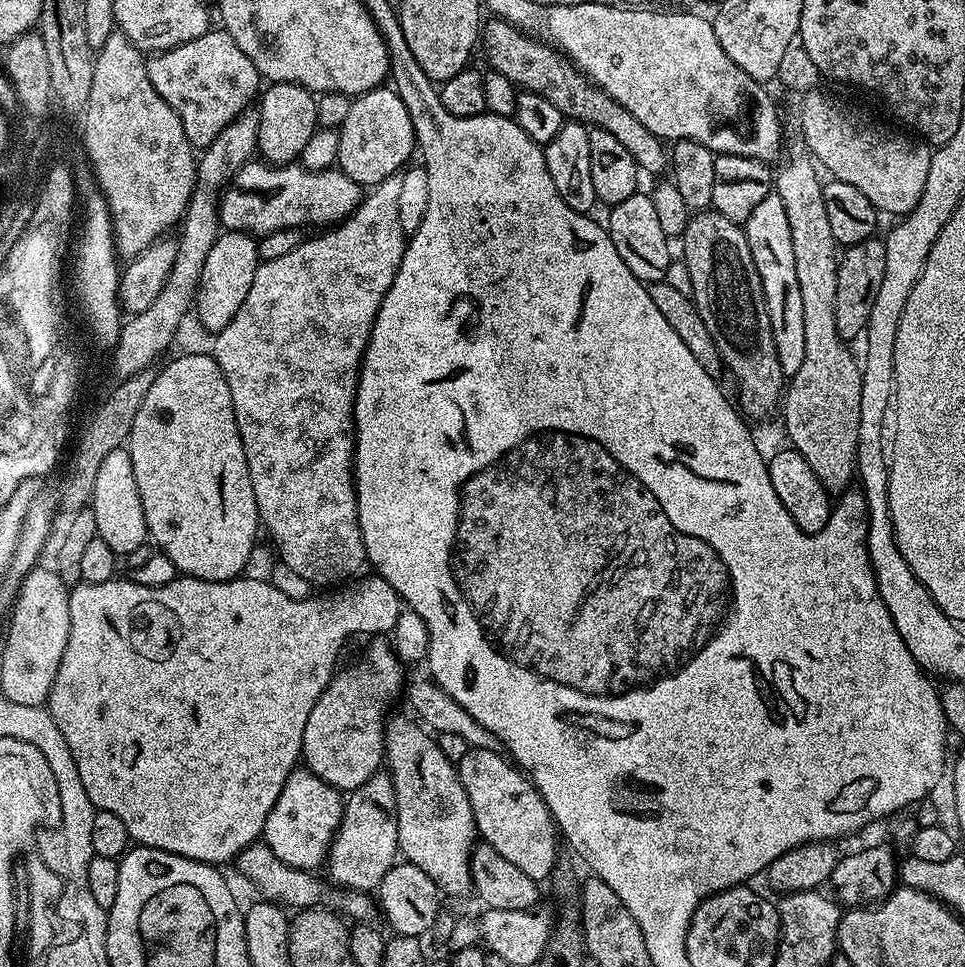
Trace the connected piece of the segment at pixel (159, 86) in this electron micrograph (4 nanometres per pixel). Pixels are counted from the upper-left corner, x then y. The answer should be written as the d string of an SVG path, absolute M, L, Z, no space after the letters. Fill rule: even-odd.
M210 30L177 48L155 53L147 65L154 90L158 90L158 94L162 94L162 98L166 98L168 105L176 111L182 122L182 130L186 130L186 138L196 150L203 150L210 142L214 142L214 138L218 138L218 134L222 134L222 130L226 130L234 118L238 118L250 107L262 88L262 77L254 62L242 54L238 42L234 42L234 38L230 38L230 34L223 30Z

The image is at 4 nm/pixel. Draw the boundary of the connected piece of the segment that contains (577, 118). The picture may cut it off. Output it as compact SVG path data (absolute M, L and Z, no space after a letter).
M497 18L489 19L482 28L482 52L488 55L487 67L498 74L506 74L510 82L517 89L534 94L542 94L546 102L554 102L558 110L572 122L579 122L585 126L610 130L626 150L634 158L637 169L644 172L660 172L669 167L670 152L665 141L650 134L626 106L614 102L610 94L606 94L596 84L592 83L571 60L562 52L556 51L550 44L530 36L526 32L519 32L513 24Z

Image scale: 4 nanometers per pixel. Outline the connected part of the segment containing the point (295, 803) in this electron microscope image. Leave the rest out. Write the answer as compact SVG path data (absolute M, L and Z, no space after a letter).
M298 766L286 778L278 802L266 814L266 826L262 837L263 843L286 866L305 870L316 870L328 859L328 848L340 825L344 813L344 800L339 788L331 788L322 778L318 778L309 768Z

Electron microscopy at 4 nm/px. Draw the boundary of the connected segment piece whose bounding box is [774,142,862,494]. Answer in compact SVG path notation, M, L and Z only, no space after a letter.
M796 142L796 145L779 161L780 169L777 167L774 172L774 195L782 198L782 206L786 209L786 222L790 222L790 242L794 242L794 274L798 274L798 290L802 290L802 327L806 333L806 355L802 357L802 366L798 374L794 374L787 381L786 391L782 397L782 413L784 412L784 428L788 431L787 443L796 449L806 462L810 462L810 470L818 474L818 482L829 494L839 494L853 483L854 473L856 471L856 451L858 450L858 422L860 421L860 403L862 402L862 368L852 357L849 345L838 334L838 326L834 326L834 294L838 290L838 245L834 238L834 233L830 231L830 218L826 215L826 202L824 201L824 184L820 180L821 173L818 171L818 165L811 152L804 147L803 143Z

